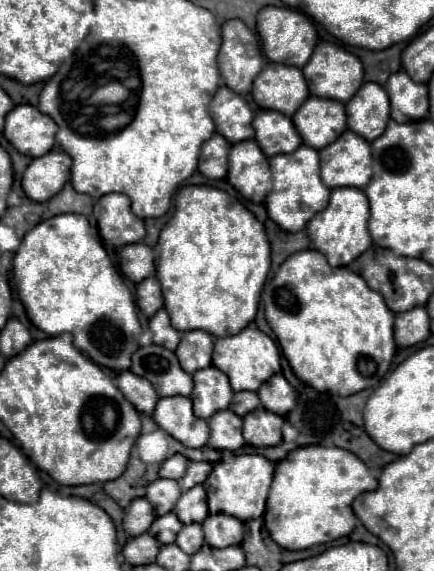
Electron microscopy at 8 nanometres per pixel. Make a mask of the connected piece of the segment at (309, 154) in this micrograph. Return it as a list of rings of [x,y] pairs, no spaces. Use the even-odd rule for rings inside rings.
[[[302,144],[292,154],[278,154],[270,158],[274,190],[266,198],[268,216],[286,232],[300,232],[314,214],[328,206],[330,190],[322,184],[320,178],[320,156],[310,146]]]

